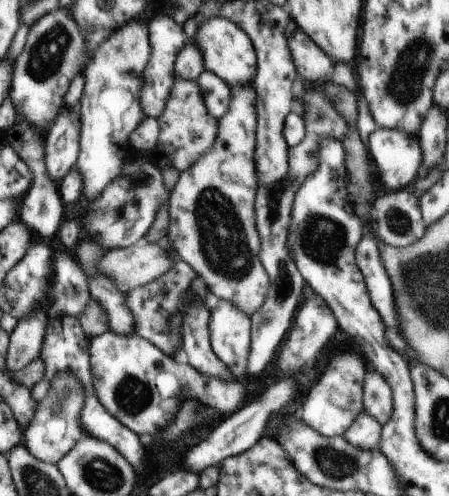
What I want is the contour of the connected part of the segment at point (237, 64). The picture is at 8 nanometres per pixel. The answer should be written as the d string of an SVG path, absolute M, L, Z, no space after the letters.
M211 18L199 26L191 40L203 54L205 70L218 75L231 88L252 83L258 66L257 54L251 38L238 25L225 18Z

